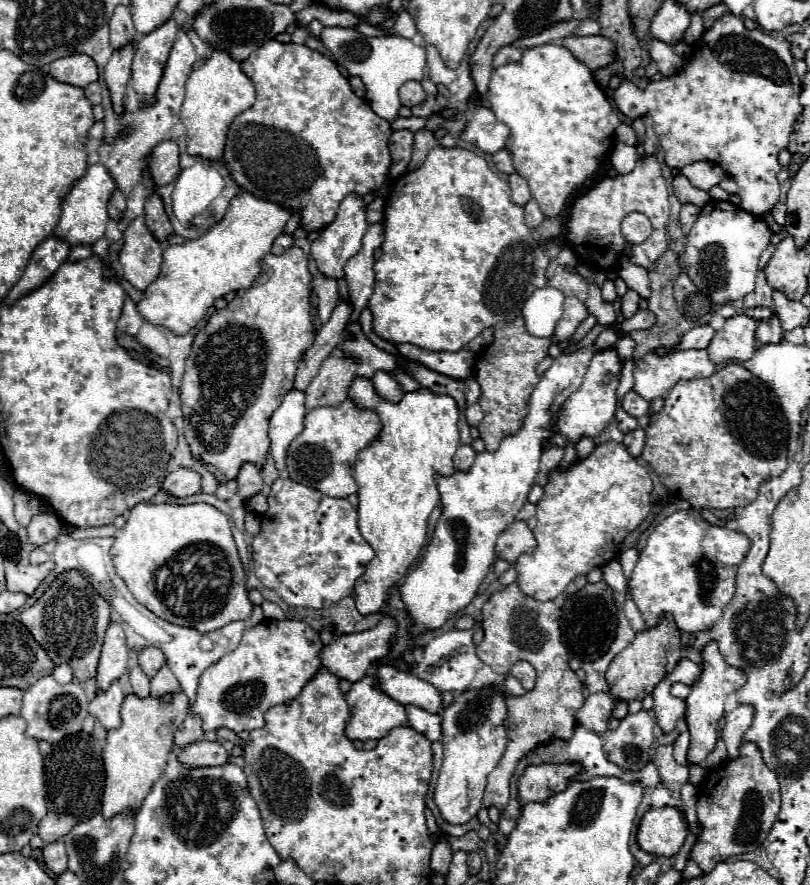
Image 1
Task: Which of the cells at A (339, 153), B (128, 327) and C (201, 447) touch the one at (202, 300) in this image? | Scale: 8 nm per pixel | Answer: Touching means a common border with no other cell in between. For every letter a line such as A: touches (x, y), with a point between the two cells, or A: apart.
A: touches (266, 200)
B: touches (139, 312)
C: touches (257, 275)

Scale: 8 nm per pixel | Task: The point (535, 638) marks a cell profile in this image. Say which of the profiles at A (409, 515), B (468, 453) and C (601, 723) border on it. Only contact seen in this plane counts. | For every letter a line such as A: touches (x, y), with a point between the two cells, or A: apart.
A: apart
B: apart
C: touches (579, 708)

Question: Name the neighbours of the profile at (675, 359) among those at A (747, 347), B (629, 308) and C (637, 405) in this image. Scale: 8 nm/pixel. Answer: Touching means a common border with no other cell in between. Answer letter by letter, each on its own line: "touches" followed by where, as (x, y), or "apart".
A: touches (709, 357)
B: apart
C: touches (640, 395)

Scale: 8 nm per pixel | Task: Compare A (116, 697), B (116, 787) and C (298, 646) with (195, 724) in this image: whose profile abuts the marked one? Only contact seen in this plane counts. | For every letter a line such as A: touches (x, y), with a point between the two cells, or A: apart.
A: apart
B: touches (177, 729)
C: touches (199, 718)

